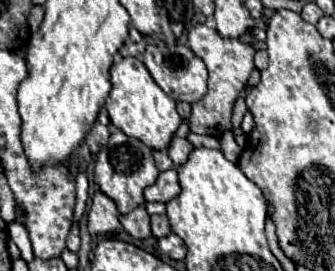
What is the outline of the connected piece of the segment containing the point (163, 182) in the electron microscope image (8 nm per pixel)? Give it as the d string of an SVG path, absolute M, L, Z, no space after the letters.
M173 167L173 169L163 171L157 177L155 185L145 189L145 199L147 201L163 201L163 203L167 203L173 197L177 197L177 193L181 193L181 185L177 183L177 169Z

